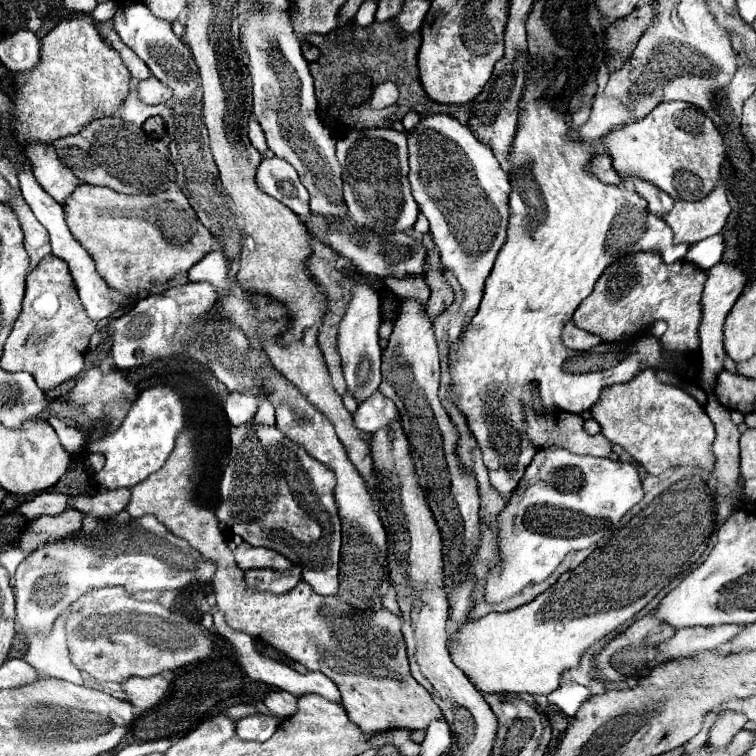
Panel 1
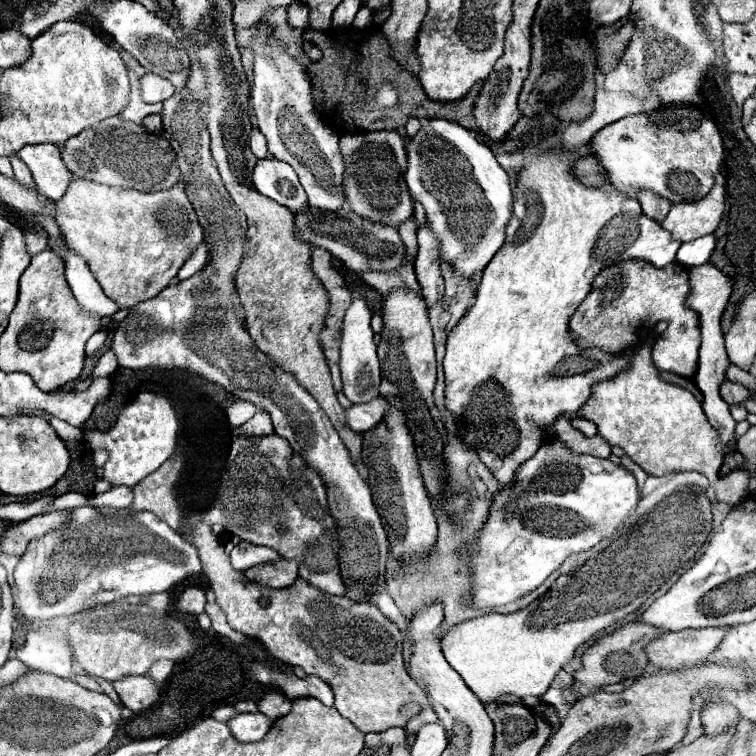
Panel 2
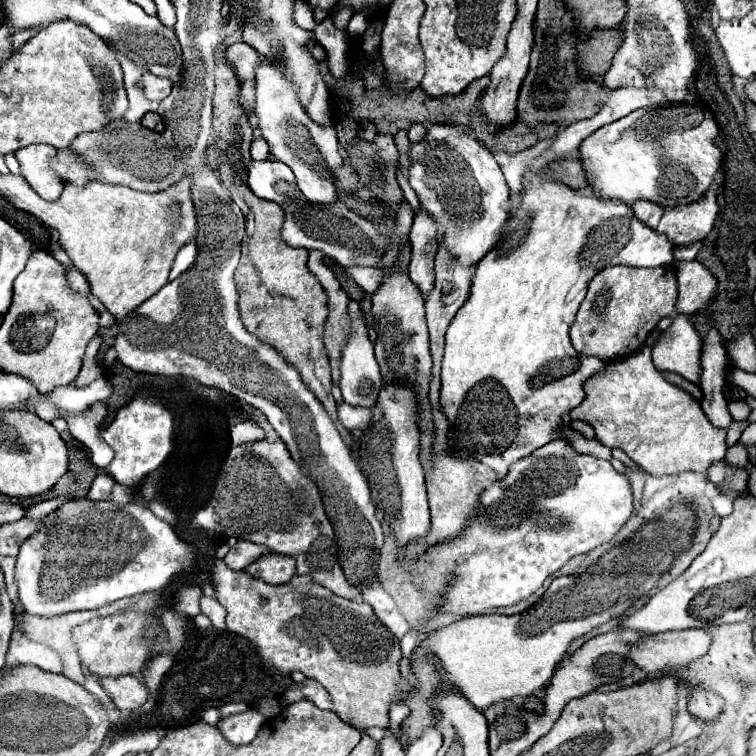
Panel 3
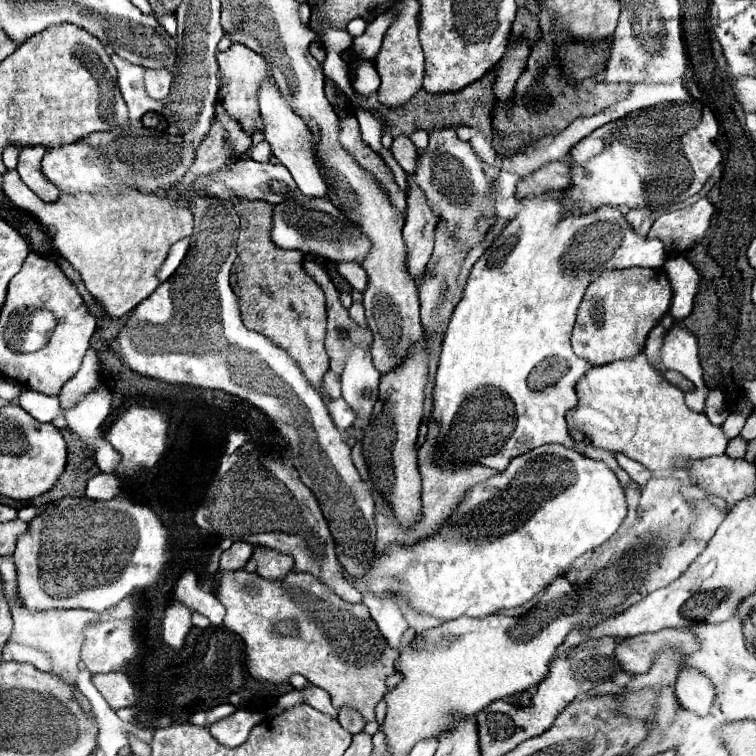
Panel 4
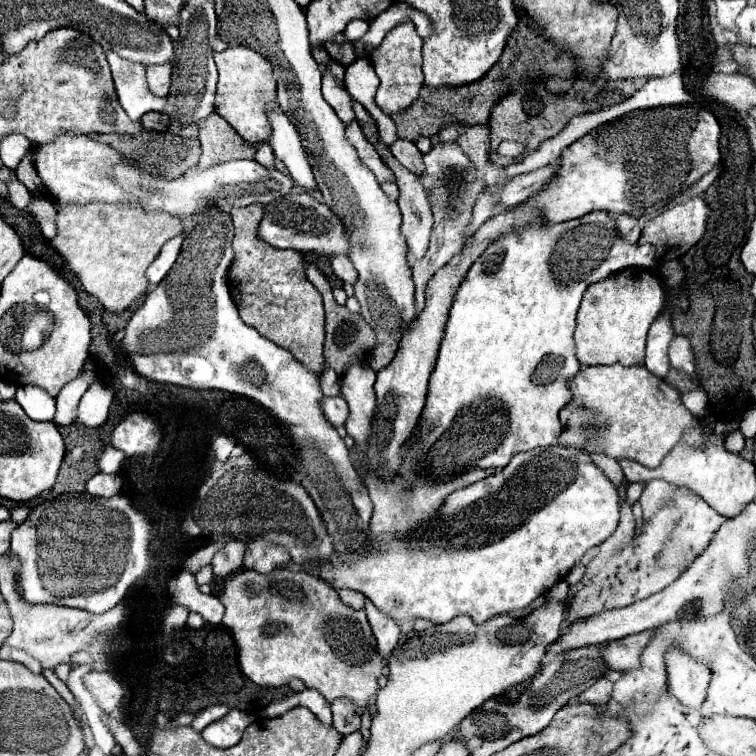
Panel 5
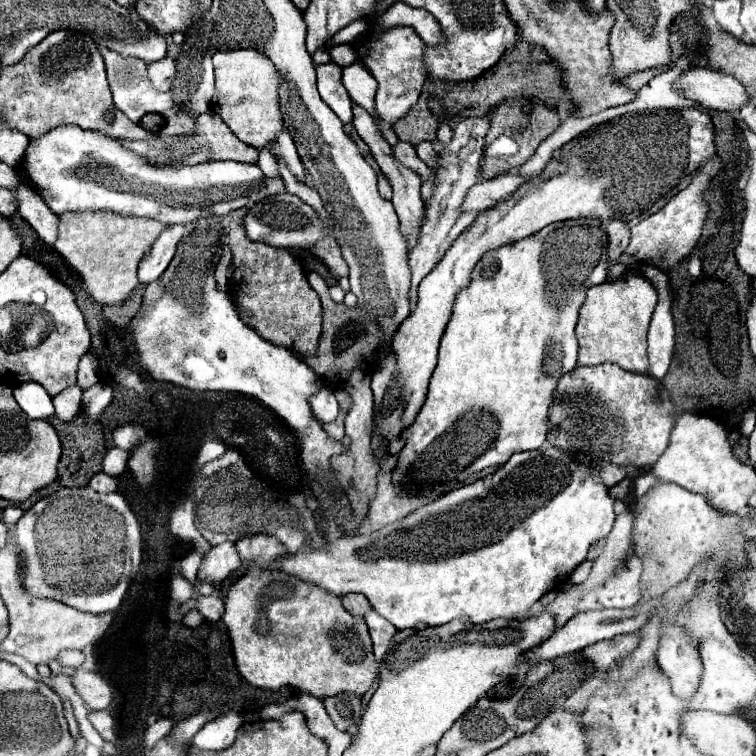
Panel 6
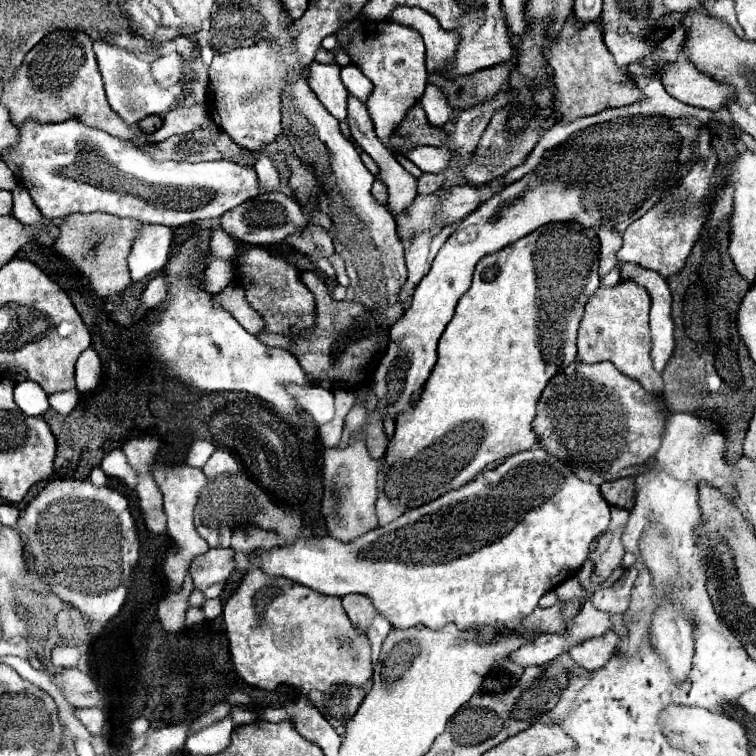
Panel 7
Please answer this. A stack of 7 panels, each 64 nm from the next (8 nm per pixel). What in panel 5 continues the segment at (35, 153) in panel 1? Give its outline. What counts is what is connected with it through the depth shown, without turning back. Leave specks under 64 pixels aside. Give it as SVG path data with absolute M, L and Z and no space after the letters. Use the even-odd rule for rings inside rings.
M28 150L28 154L22 158L22 162L18 164L16 170L20 170L20 182L36 196L44 196L44 184L40 184L40 178L36 176L36 168L34 168L34 160L36 154L34 150Z

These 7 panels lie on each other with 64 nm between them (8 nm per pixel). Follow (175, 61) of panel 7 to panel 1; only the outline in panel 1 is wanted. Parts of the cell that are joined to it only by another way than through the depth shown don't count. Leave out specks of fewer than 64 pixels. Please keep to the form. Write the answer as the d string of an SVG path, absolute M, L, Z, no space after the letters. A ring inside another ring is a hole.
M152 76L148 80L138 82L138 96L144 104L162 104L172 98L172 90Z

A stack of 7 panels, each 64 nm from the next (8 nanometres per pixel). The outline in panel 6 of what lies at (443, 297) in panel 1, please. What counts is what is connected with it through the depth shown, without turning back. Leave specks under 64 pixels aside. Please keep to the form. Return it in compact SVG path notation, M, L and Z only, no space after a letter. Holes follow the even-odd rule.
M354 104L354 122L352 122L352 124L354 124L354 128L358 130L360 138L370 146L372 156L374 156L374 160L378 162L380 170L382 170L382 172L386 174L386 178L390 180L390 184L392 184L392 188L394 188L392 204L394 204L396 214L398 214L398 218L400 218L400 232L402 232L404 238L408 240L408 246L414 248L414 246L418 244L422 224L426 222L426 220L424 220L424 216L426 216L426 212L424 212L424 210L426 210L426 204L424 204L424 200L422 200L422 196L420 196L422 178L420 178L416 172L412 172L410 168L402 166L398 160L394 160L392 148L390 148L390 144L382 138L382 134L378 134L378 126L376 126L374 118L372 118L364 108L360 108L358 104Z

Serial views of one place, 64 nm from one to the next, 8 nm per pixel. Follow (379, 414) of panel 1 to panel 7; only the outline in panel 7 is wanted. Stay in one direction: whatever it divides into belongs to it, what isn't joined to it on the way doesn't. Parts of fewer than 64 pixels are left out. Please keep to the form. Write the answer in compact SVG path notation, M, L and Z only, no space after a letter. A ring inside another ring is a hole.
M290 386L288 392L296 396L300 406L316 420L318 426L334 418L334 394L322 386Z

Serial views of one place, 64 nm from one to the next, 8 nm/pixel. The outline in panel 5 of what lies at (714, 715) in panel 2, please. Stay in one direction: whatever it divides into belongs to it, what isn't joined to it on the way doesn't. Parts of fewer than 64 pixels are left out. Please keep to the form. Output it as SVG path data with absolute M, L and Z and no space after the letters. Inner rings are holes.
M672 648L666 654L668 690L688 708L700 708L706 700L710 670L686 652Z

